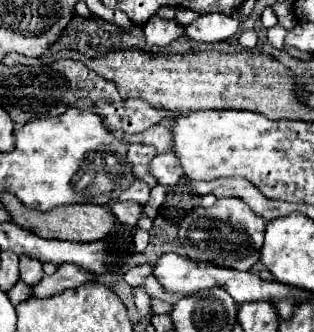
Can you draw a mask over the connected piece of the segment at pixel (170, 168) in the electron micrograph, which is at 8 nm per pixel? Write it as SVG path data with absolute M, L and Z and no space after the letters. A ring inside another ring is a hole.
M172 151L156 155L150 161L148 171L160 185L174 185L182 175L182 167L180 167L180 163Z

